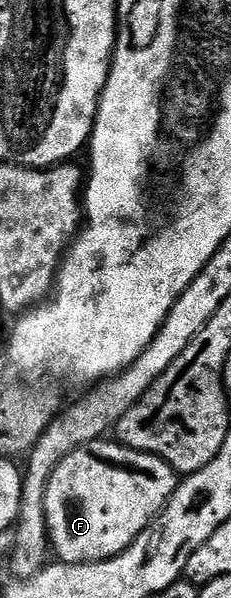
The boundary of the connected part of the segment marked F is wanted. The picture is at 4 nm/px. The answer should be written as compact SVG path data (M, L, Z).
M96 441L69 453L45 493L50 546L64 563L99 563L126 551L167 506L181 479L158 455L134 451L118 441Z

